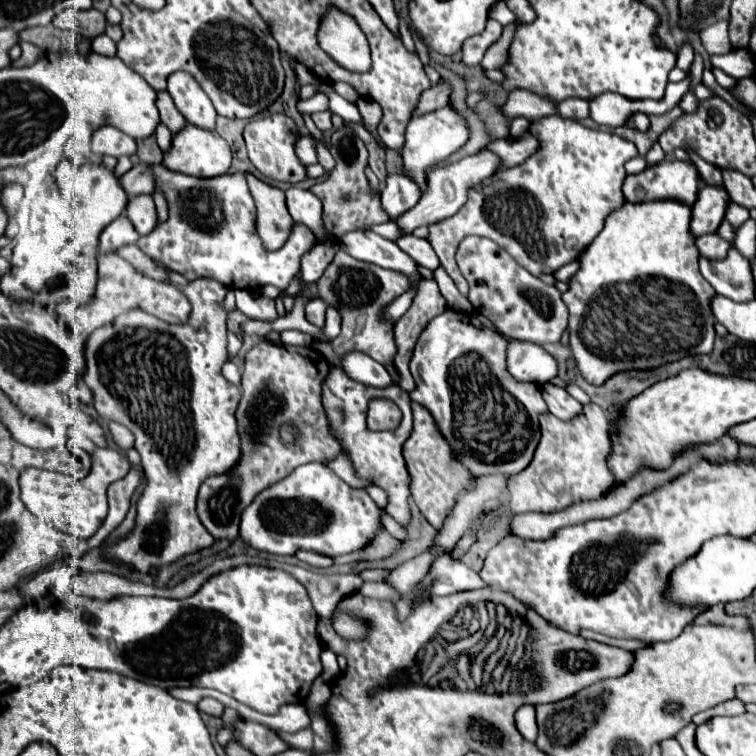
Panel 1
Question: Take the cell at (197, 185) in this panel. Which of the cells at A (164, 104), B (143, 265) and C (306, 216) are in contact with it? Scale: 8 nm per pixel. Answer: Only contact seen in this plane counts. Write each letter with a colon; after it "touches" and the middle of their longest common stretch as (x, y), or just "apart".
A: apart
B: touches (144, 252)
C: touches (308, 229)

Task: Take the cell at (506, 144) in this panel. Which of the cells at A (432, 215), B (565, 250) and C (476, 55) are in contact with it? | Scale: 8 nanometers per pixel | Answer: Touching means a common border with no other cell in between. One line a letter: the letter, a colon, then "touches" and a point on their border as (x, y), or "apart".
A: touches (496, 155)
B: touches (530, 156)
C: apart

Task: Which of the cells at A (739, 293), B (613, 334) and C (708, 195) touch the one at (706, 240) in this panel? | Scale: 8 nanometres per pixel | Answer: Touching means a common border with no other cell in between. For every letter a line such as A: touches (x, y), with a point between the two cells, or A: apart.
A: touches (714, 258)
B: touches (696, 246)
C: touches (705, 233)

